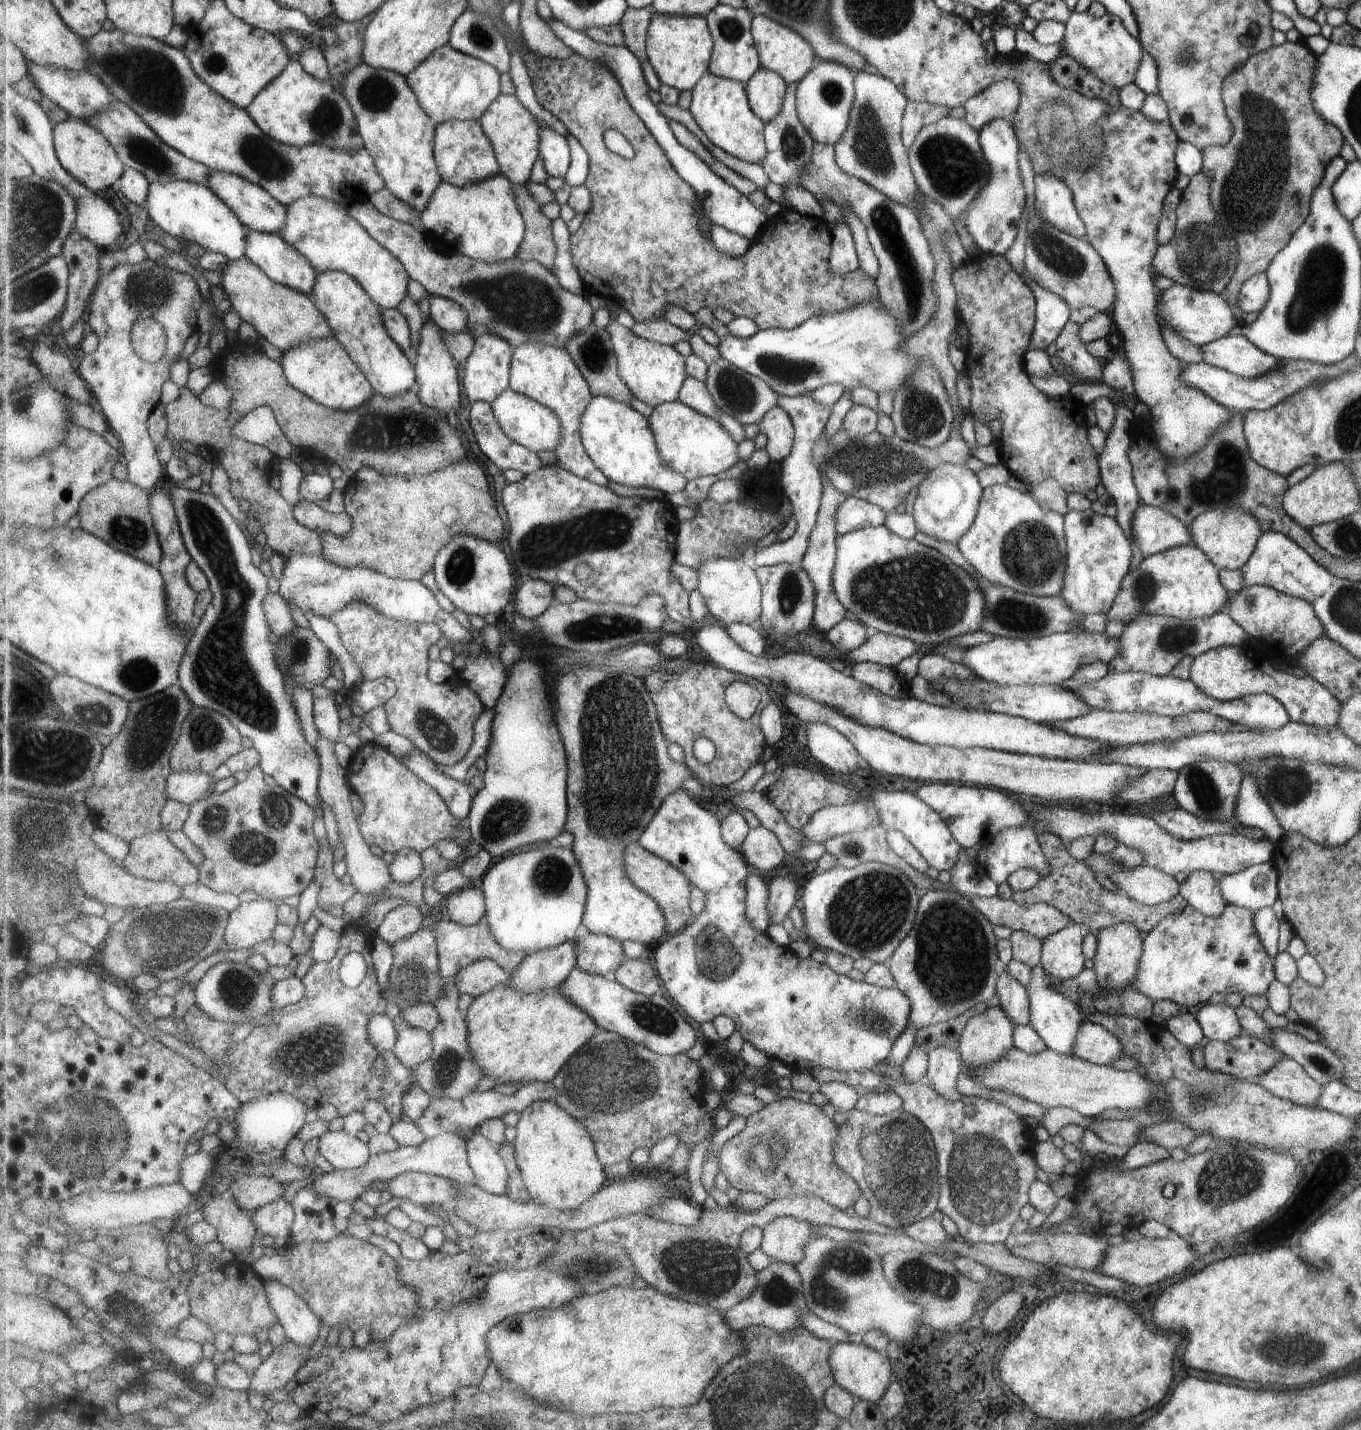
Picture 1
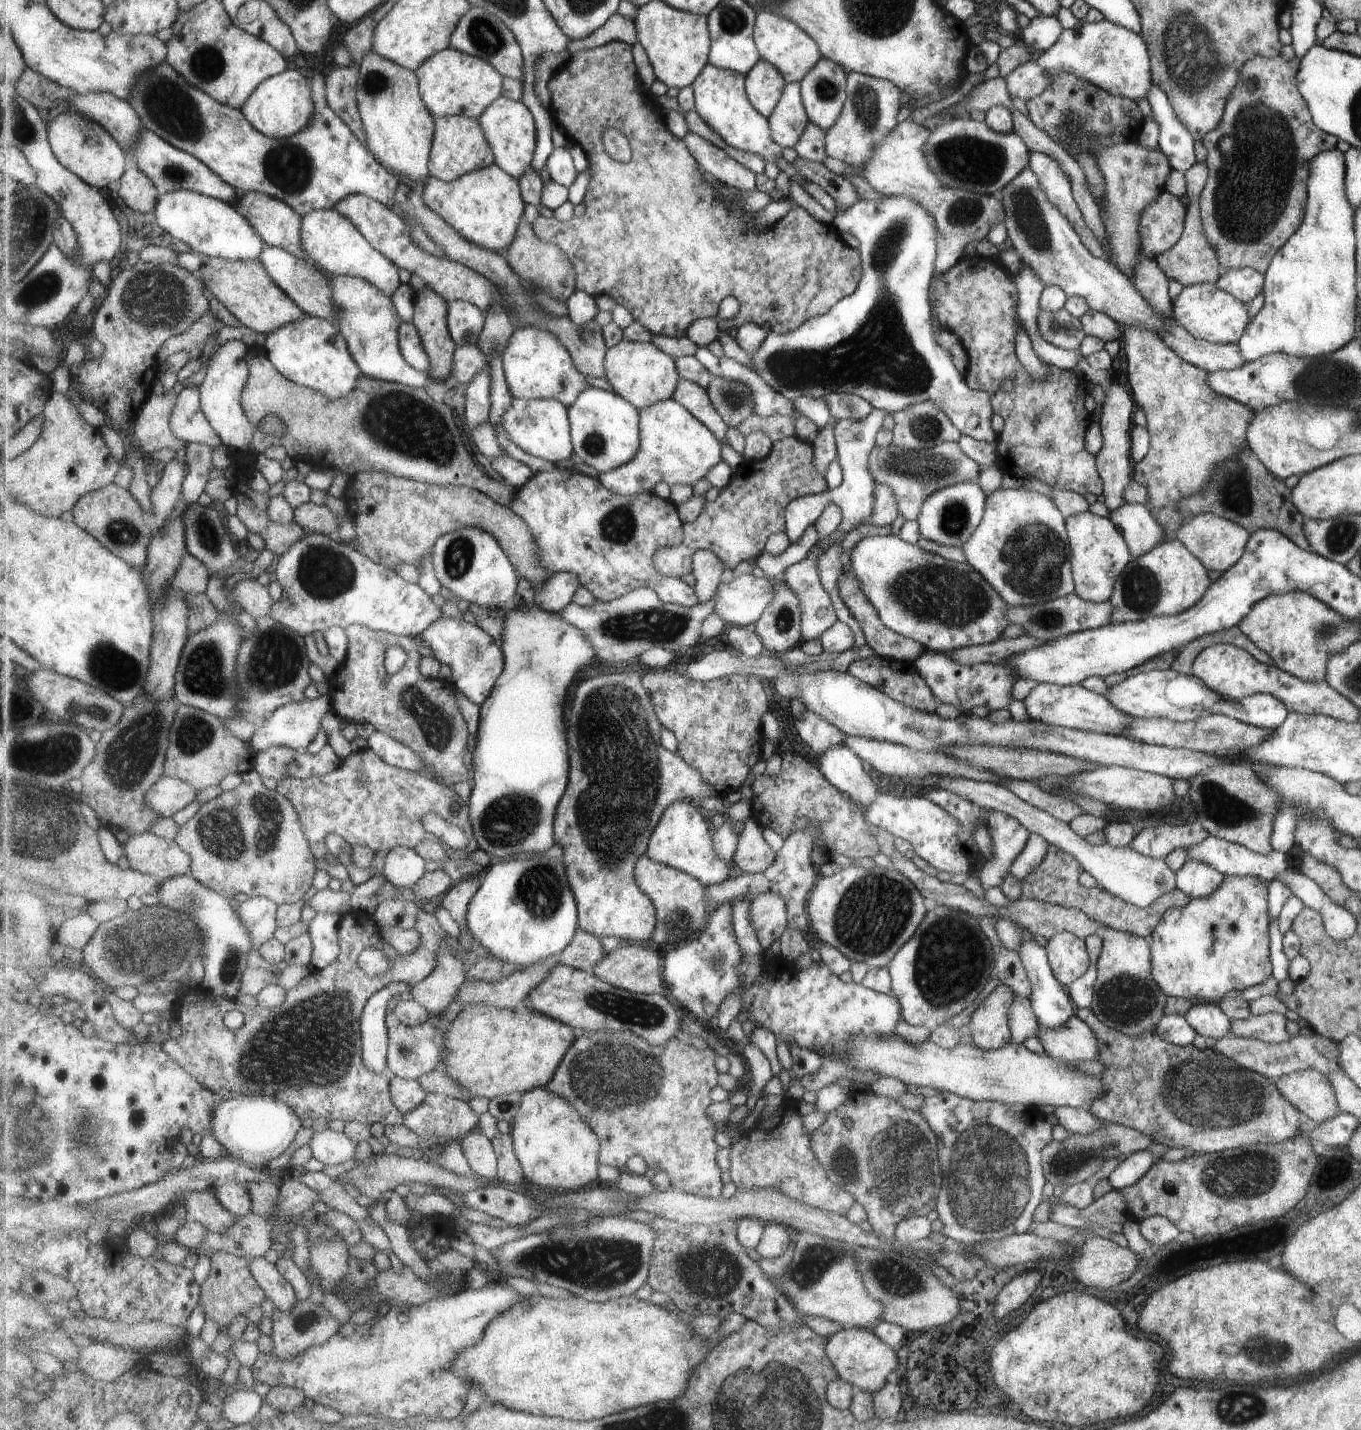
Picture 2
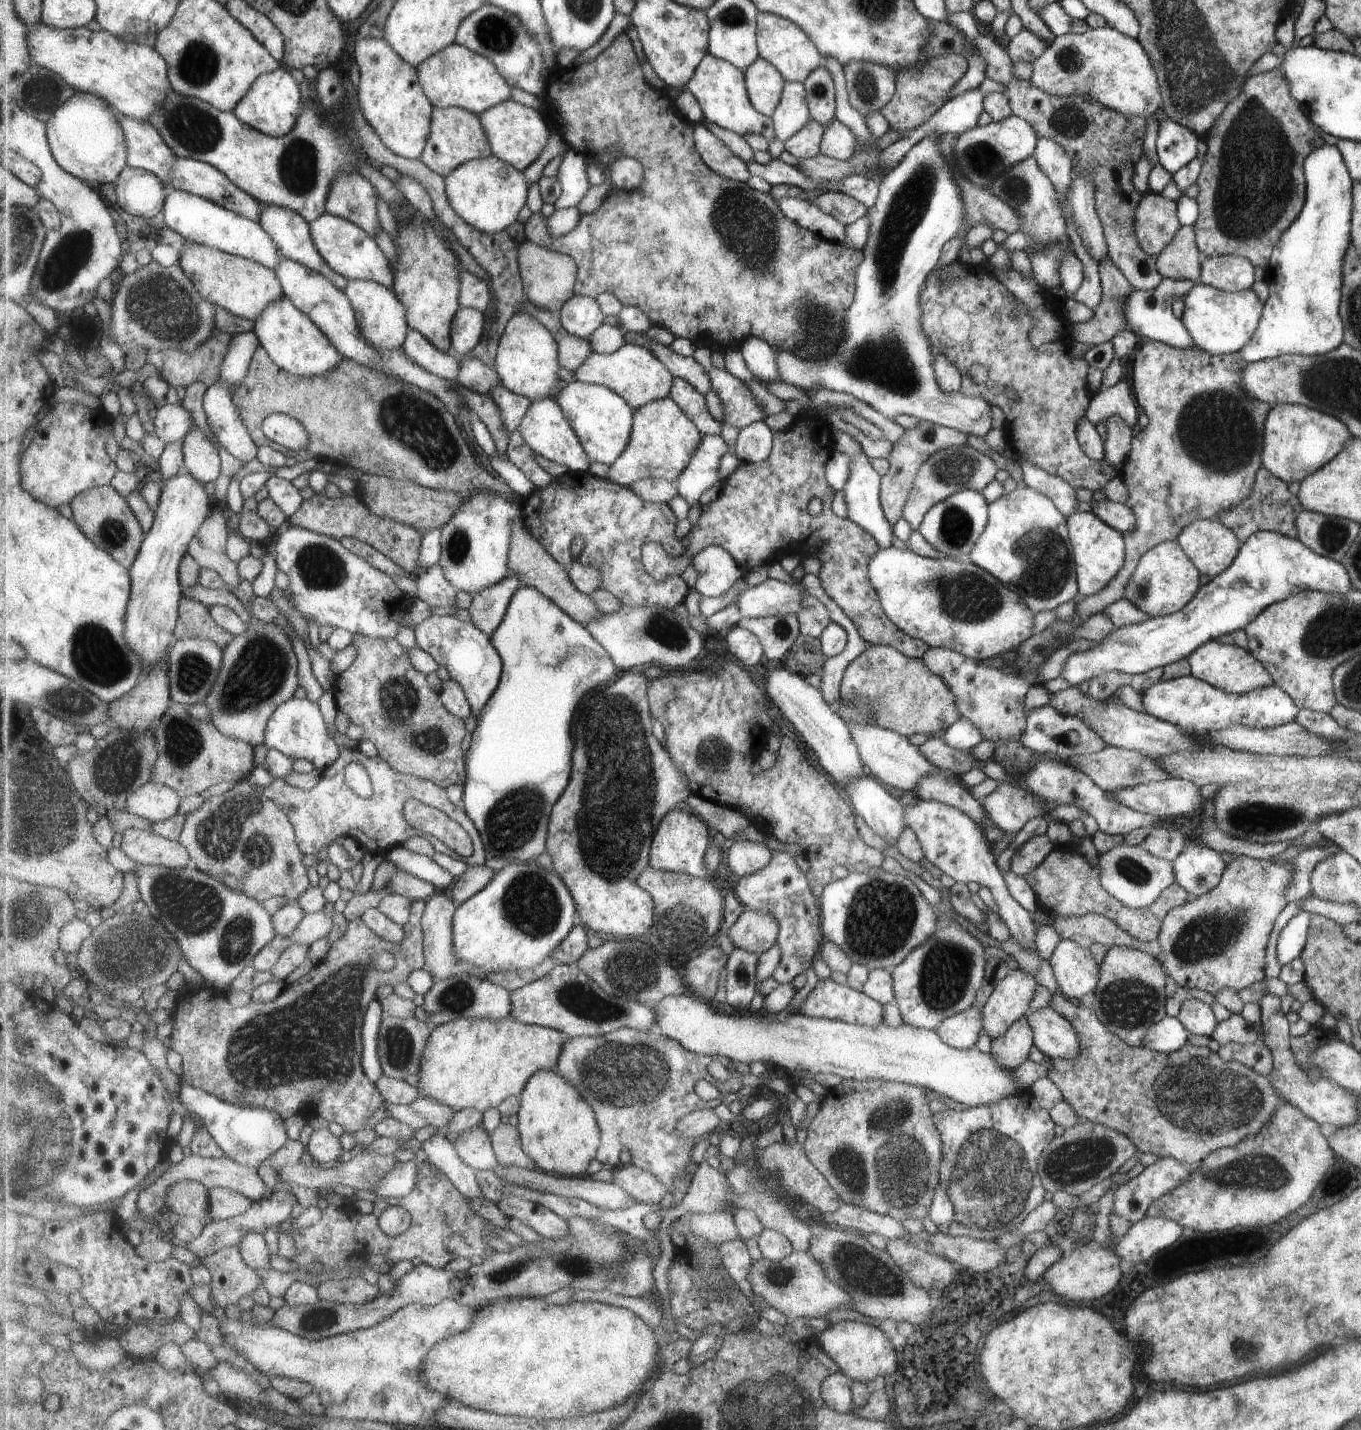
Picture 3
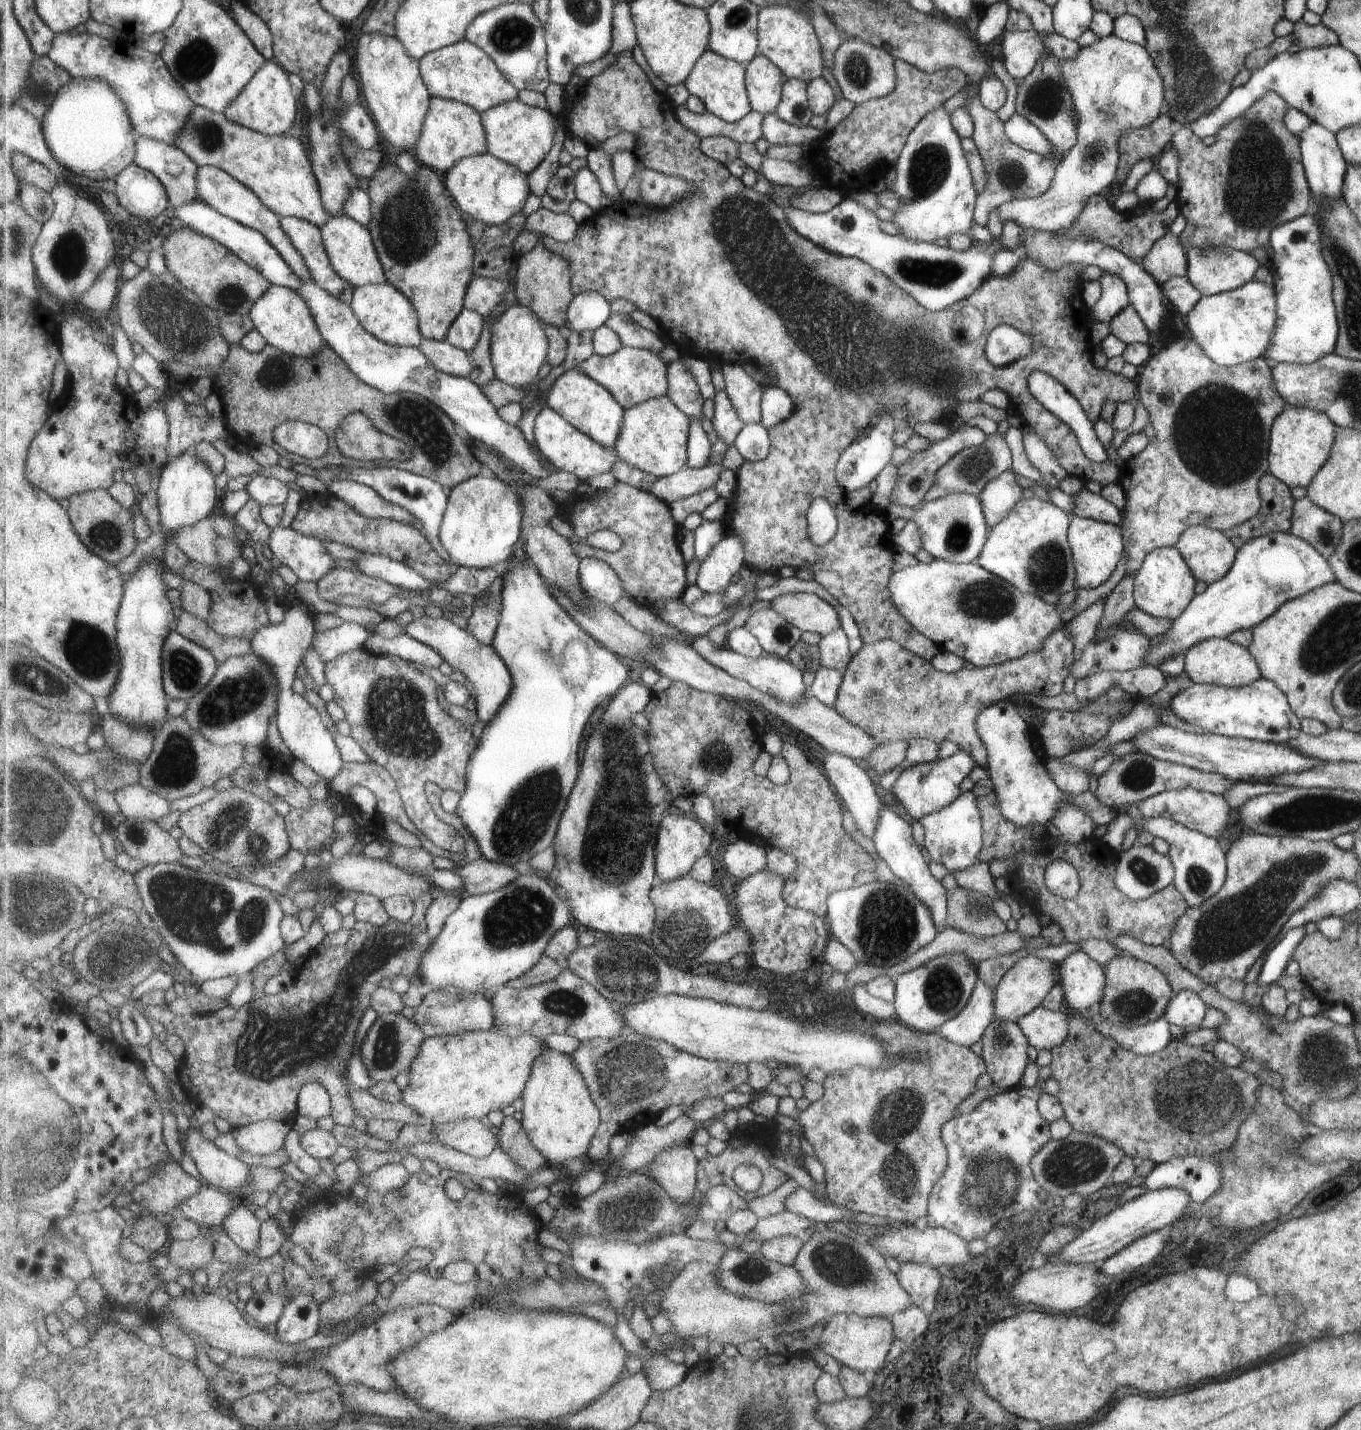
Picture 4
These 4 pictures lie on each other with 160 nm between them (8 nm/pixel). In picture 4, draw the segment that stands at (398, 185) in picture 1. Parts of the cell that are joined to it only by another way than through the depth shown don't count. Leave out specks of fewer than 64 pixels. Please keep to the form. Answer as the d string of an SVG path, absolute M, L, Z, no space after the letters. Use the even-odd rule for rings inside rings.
M364 33L359 38L356 68L367 109L372 112L383 136L383 144L414 154L433 97L425 84L420 60L412 57L397 37L383 33Z

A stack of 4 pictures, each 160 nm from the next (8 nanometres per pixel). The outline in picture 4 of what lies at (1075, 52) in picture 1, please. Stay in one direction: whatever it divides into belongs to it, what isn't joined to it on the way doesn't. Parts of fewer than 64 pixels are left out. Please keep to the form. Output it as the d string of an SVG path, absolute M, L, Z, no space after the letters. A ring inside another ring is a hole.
M1113 33L1098 38L1093 44L1080 47L1074 59L1058 58L1064 74L1066 89L1070 92L1079 116L1076 143L1064 154L1062 160L1056 160L1052 182L1043 195L1030 199L1011 199L998 206L999 218L1012 220L1021 228L1033 227L1055 233L1056 230L1070 227L1076 221L1080 210L1093 195L1097 195L1116 178L1119 156L1118 141L1132 129L1140 129L1153 124L1163 111L1164 85L1162 76L1154 60L1144 46L1117 38Z

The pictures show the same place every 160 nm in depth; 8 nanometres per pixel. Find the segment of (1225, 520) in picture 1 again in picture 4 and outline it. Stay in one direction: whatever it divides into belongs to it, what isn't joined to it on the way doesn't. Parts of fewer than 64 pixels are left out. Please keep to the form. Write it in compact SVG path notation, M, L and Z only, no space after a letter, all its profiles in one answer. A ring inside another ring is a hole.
M1203 525L1187 528L1174 545L1195 579L1205 584L1215 583L1227 575L1237 552L1225 533Z

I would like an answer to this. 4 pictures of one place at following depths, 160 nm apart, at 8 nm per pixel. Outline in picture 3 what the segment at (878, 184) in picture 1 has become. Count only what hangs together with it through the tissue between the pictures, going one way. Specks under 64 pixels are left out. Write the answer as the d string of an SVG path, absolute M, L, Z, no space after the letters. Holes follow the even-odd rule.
M851 59L843 66L844 81L848 92L848 104L861 116L883 108L895 94L896 75L887 65L875 61L860 61ZM833 118L824 127L818 146L819 153L835 160L847 160L853 154L856 139L856 136L850 128L847 128L847 126Z

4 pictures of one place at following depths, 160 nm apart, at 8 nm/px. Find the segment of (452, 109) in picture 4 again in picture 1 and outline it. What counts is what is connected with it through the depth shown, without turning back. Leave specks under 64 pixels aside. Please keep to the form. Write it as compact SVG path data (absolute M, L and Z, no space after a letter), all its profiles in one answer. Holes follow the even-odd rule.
M449 119L437 124L435 156L443 181L456 187L475 184L501 173L501 165L492 140L487 136L480 121L473 119Z

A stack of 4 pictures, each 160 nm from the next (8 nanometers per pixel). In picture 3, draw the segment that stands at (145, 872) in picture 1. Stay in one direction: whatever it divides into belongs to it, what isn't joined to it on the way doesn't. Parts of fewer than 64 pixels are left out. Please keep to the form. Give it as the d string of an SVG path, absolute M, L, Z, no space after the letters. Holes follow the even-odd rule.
M130 828L122 835L121 848L135 862L169 868L192 867L189 849L178 840L172 841L155 832Z

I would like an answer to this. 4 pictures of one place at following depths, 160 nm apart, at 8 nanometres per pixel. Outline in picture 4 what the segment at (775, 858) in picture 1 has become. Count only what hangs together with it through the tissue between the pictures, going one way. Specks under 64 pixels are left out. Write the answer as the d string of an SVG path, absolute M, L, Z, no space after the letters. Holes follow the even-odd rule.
M728 836L724 839L727 846L724 850L723 862L737 880L744 881L766 868L765 846L741 838L731 842L727 838Z

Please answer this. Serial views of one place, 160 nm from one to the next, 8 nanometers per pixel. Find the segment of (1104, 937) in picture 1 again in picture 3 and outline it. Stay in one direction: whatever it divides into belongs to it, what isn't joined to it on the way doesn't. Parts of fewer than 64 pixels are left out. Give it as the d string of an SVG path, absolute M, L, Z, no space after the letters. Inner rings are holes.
M1108 947L1103 960L1099 964L1100 976L1097 988L1094 989L1093 1008L1096 1016L1104 1023L1104 1028L1109 1032L1116 1033L1126 1045L1139 1047L1145 1033L1154 1024L1160 1022L1167 1014L1164 1002L1167 998L1167 976L1163 966L1155 957L1139 949L1127 947Z

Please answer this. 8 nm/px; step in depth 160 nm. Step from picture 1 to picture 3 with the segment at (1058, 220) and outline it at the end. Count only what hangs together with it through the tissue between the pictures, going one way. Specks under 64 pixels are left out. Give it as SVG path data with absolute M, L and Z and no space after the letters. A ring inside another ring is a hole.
M1039 137L1032 154L1040 168L1052 181L1059 201L1064 201L1071 176L1070 156L1051 137ZM1068 219L1069 222L1066 224L1067 232L1066 235L1072 242L1074 255L1084 265L1084 280L1077 288L1073 298L1088 306L1093 310L1100 301L1102 288L1100 285L1100 278L1098 275L1098 264L1092 259L1092 256L1085 250L1083 243L1080 239L1080 233L1076 230L1074 222Z

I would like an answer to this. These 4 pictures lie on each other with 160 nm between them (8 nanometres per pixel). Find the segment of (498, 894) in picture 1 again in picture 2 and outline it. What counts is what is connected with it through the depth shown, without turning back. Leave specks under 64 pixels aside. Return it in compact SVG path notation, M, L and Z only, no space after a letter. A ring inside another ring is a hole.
M537 854L526 860L505 858L492 864L485 870L483 884L473 897L466 921L475 943L483 945L492 957L502 961L528 967L541 960L557 957L573 942L580 926L578 902L564 862Z

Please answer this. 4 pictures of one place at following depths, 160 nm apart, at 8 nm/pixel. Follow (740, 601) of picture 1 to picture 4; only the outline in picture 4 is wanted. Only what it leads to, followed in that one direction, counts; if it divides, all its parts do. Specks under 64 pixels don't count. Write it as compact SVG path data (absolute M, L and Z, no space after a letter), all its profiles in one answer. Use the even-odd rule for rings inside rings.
M807 593L787 594L771 601L771 608L780 612L803 632L824 637L840 628L836 609L820 597Z

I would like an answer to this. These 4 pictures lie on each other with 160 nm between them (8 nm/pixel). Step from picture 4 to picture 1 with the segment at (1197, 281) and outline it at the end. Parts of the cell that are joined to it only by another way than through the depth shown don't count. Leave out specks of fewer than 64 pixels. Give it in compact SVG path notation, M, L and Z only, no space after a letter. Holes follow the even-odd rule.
M1257 273L1245 279L1236 292L1236 305L1241 312L1259 312L1269 296L1266 274Z

